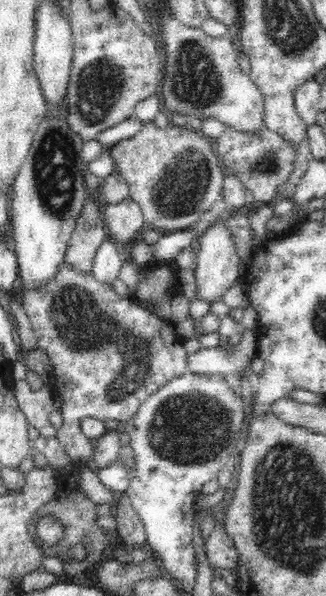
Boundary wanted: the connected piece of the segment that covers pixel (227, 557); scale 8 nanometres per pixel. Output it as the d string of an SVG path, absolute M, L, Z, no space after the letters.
M215 528L205 542L205 554L212 567L227 570L237 570L240 560L234 539L223 528Z

